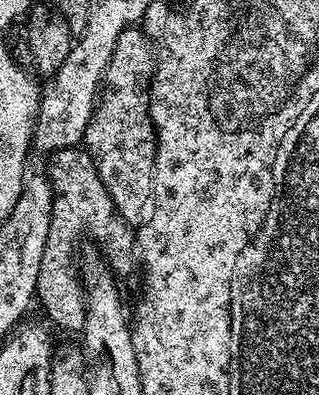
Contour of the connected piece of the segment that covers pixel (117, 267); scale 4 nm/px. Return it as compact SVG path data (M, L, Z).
M78 146L75 148L64 148L58 152L52 153L51 159L53 161L48 161L47 171L49 174L49 181L53 187L53 217L51 218L51 226L49 227L49 233L47 234L47 242L45 243L45 253L43 258L39 262L39 278L37 279L37 294L36 299L41 300L41 308L43 311L49 315L48 323L52 325L54 329L62 328L65 332L77 332L82 331L83 325L85 323L85 290L81 286L81 278L78 272L78 269L75 267L75 256L73 260L73 247L80 242L81 239L86 236L89 240L94 240L96 247L99 249L102 257L111 265L114 273L122 274L121 272L129 272L133 268L133 260L135 264L135 232L134 229L130 226L129 223L122 218L117 211L115 210L115 202L111 202L111 196L107 194L107 186L103 186L103 178L99 178L99 170L95 166L93 159L89 157L88 151L84 147Z

